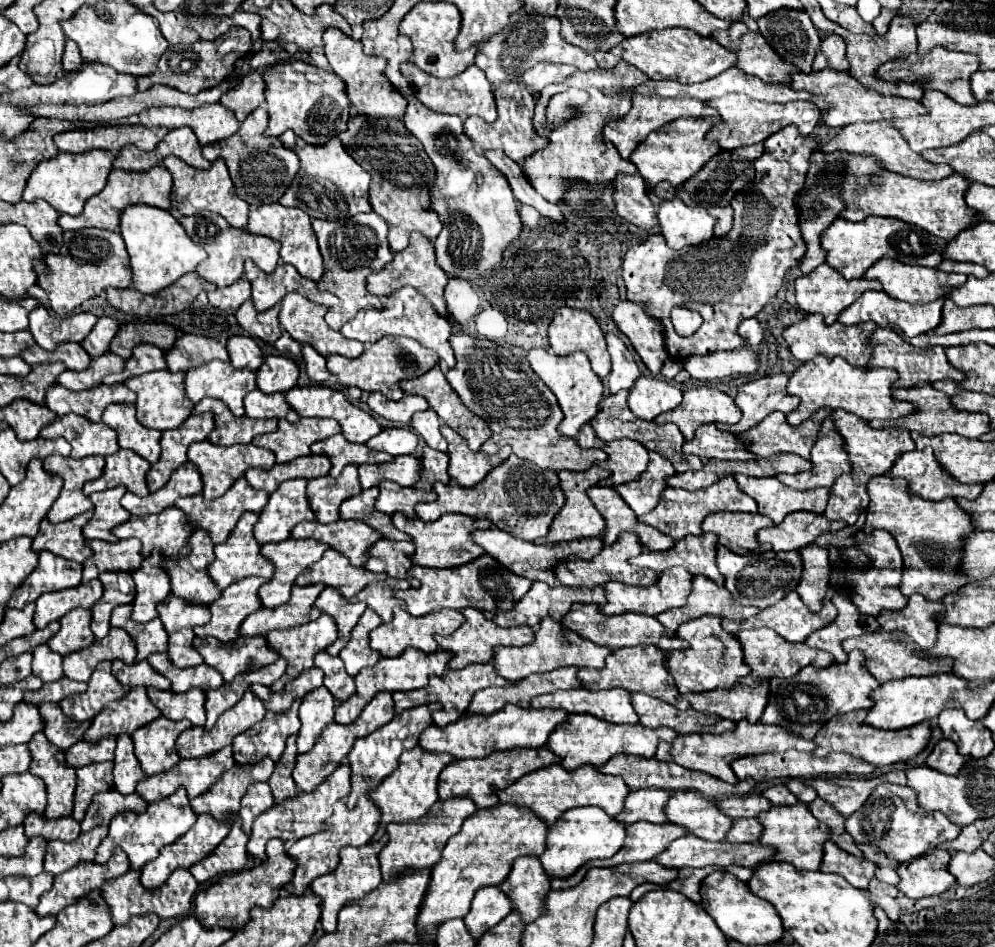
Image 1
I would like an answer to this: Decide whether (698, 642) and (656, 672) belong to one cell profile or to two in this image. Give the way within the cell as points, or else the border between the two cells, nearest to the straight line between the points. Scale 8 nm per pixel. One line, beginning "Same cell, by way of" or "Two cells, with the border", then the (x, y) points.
Two cells, with the border (664, 653), (664, 665), (668, 667), (668, 673), (670, 674), (670, 677), (672, 677), (672, 679), (676, 682), (677, 690), (680, 693)

